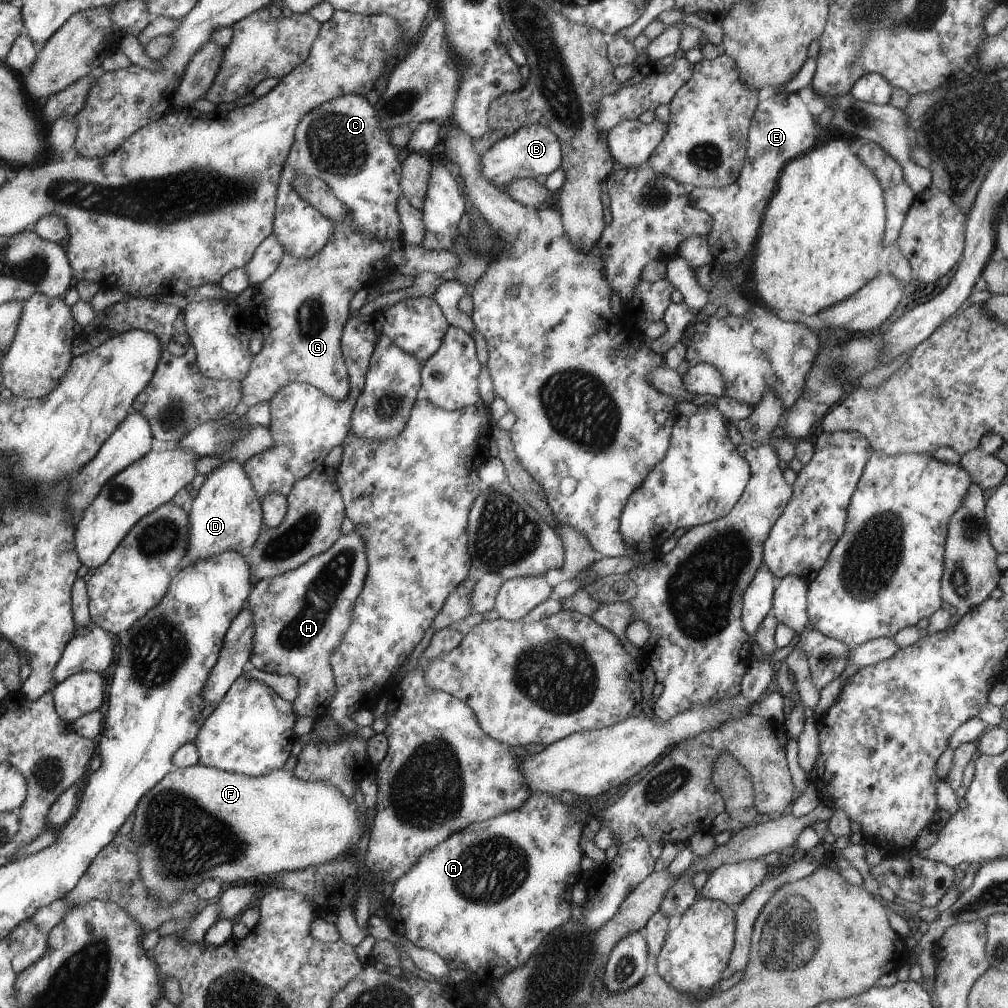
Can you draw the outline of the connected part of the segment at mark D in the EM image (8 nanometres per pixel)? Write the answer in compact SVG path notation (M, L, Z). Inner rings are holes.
M226 456L221 466L206 478L206 481L198 490L198 496L192 501L188 509L191 515L191 537L189 542L189 554L184 560L184 565L194 565L194 562L208 560L216 554L226 550L238 550L246 554L246 550L252 550L262 533L262 510L260 500L256 498L257 490L253 480L250 479L247 468L242 468L238 460Z

